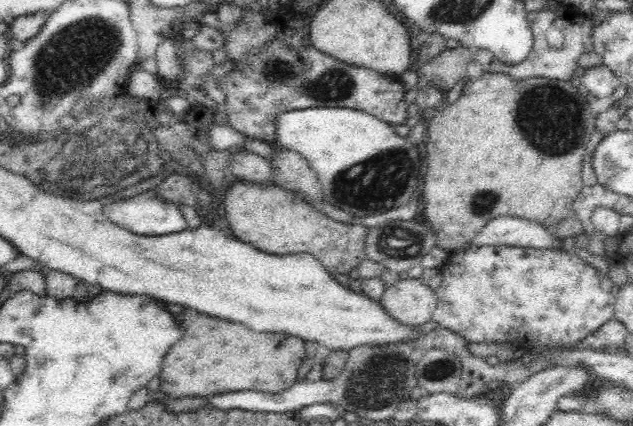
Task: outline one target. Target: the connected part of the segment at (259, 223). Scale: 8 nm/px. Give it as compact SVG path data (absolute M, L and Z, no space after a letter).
M272 181L257 185L256 183L234 183L223 193L224 217L228 221L228 227L232 231L232 236L240 241L252 245L259 251L264 251L270 255L294 255L298 253L308 253L326 268L331 276L336 274L347 274L356 269L366 256L366 237L368 228L362 225L352 225L333 221L330 217L317 211L309 205L305 199L301 199L298 194L291 193L282 187L276 186Z

